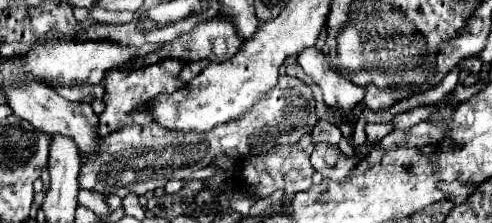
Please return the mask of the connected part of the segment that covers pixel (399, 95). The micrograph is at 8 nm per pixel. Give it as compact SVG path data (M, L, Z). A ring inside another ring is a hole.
M368 85L362 105L370 107L370 109L386 109L394 101L400 101L400 99L404 99L408 95L410 95L410 91L406 91L406 89L404 91L390 91L390 89L378 89L374 85Z

